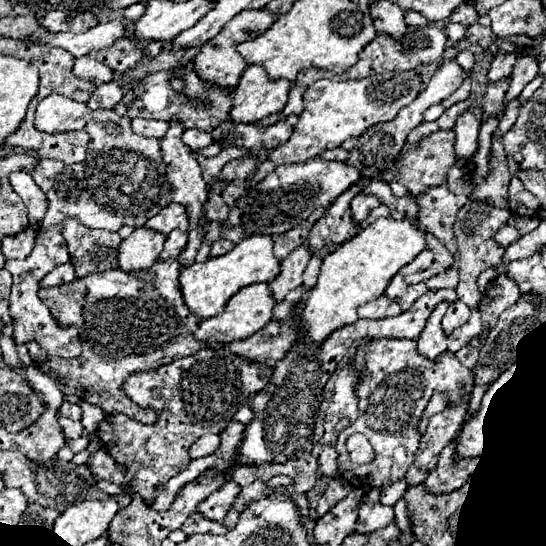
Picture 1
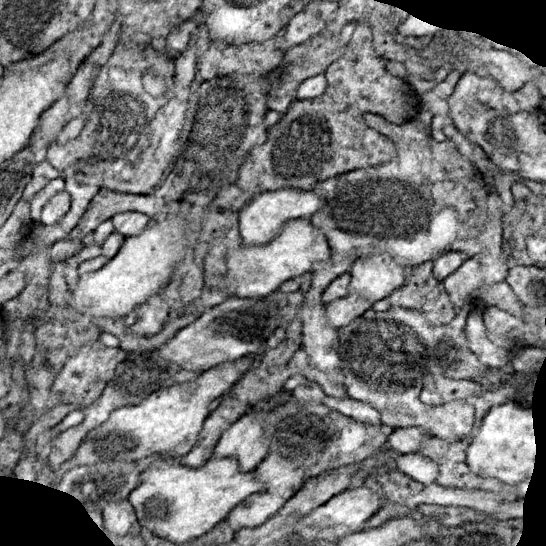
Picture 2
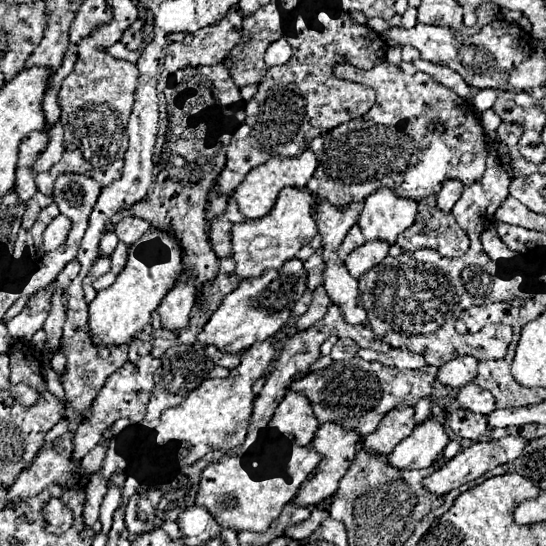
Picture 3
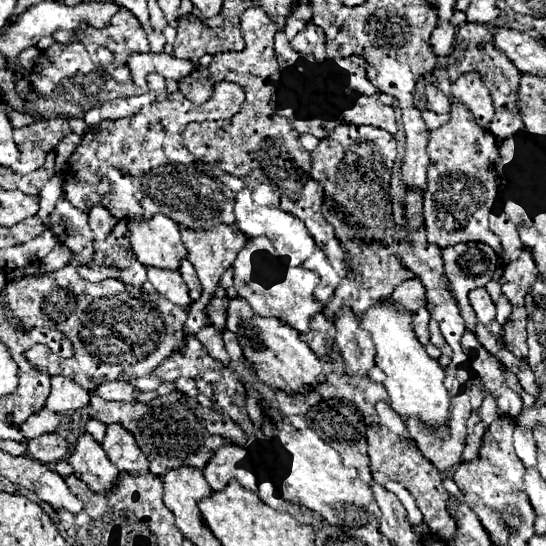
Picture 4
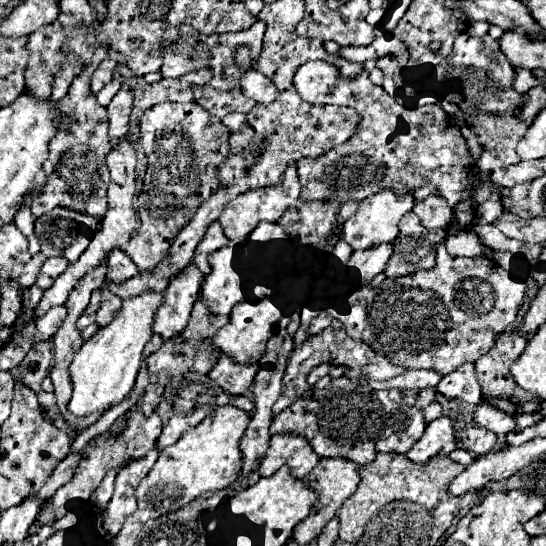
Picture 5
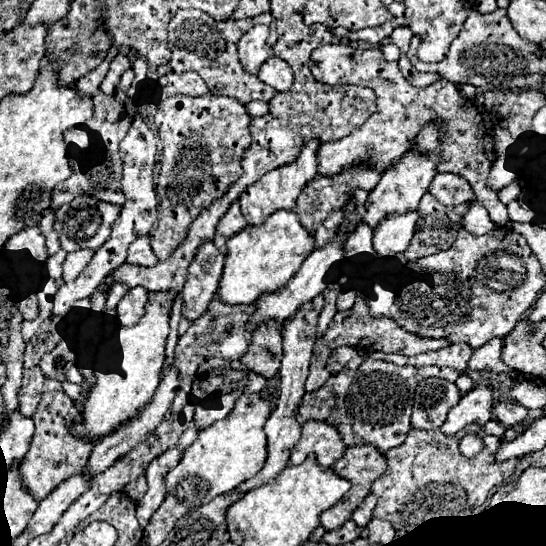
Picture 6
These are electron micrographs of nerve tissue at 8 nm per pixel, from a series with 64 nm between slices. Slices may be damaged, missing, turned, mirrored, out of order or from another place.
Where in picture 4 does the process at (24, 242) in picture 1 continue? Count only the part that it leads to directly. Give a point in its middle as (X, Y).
(3, 237)

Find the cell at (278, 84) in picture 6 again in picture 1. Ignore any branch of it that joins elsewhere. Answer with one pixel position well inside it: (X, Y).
(205, 444)

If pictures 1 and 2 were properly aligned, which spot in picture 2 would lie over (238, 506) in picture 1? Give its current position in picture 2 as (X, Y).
(277, 27)

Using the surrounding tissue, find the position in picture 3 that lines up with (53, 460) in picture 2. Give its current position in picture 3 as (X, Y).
(116, 479)

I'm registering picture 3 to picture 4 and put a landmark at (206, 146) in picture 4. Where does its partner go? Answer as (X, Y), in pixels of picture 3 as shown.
(351, 107)

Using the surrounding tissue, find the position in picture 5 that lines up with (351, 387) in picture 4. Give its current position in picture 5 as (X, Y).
(175, 365)

